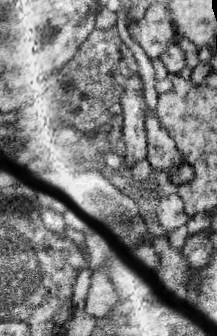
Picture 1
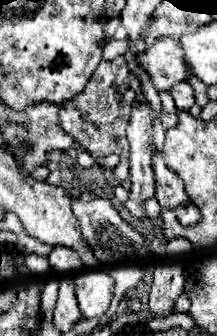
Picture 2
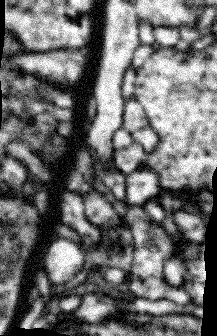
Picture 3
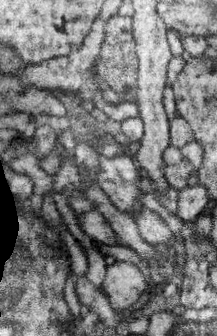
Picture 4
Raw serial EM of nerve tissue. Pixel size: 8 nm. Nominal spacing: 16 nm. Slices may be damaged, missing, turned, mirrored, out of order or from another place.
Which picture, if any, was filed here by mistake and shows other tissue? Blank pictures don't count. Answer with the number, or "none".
none

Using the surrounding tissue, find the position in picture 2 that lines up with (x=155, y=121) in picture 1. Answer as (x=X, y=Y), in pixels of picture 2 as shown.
(x=162, y=158)

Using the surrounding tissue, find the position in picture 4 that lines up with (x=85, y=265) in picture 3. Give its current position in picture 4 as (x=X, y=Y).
(x=148, y=285)

